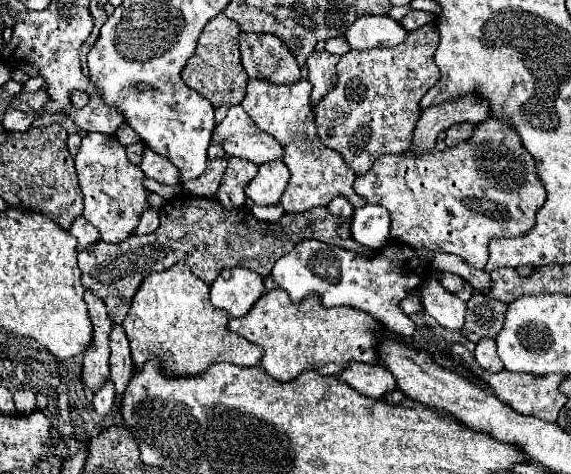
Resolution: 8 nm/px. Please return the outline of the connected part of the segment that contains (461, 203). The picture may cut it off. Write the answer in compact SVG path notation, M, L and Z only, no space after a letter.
M486 119L476 125L474 135L444 151L428 151L420 157L384 155L376 159L372 169L356 177L354 191L372 205L382 205L392 215L390 235L398 241L406 241L412 247L426 247L430 251L442 251L462 257L468 265L484 269L488 261L488 243L502 237L522 237L536 223L536 211L546 201L546 191L536 175L534 159L520 143L520 137L510 129L506 121Z

